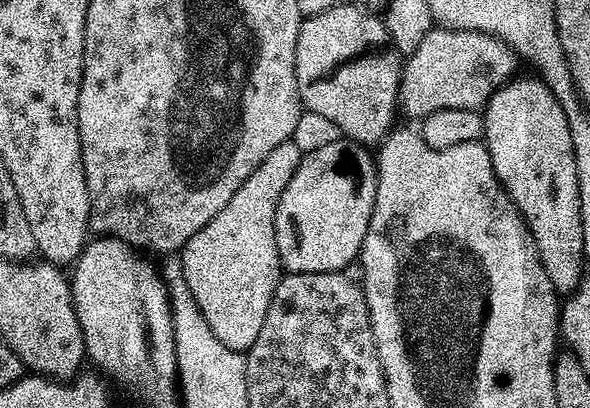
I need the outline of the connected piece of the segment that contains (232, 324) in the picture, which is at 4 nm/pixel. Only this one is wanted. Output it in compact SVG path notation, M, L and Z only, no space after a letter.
M291 140L269 151L257 171L253 171L253 175L241 183L237 195L233 195L227 206L217 211L217 215L209 219L209 223L205 223L205 227L201 227L201 231L197 231L197 235L193 235L193 239L189 239L181 250L183 278L185 283L189 283L189 291L193 291L193 299L197 299L197 307L201 307L201 315L205 315L205 323L213 327L213 335L217 335L225 347L233 347L233 351L241 354L246 354L253 343L257 343L261 323L265 323L265 311L269 311L273 291L279 285L281 266L275 238L277 203L285 187L289 187L289 179L293 179L293 171L297 171L303 155L297 143Z

